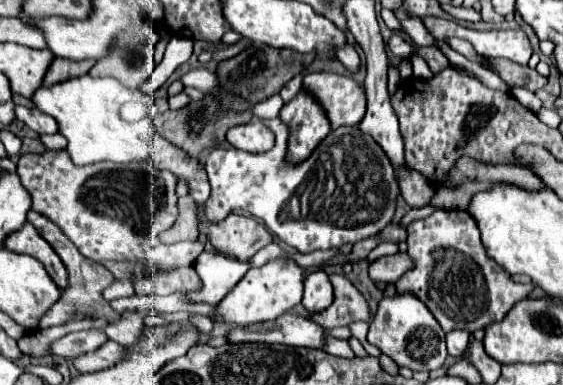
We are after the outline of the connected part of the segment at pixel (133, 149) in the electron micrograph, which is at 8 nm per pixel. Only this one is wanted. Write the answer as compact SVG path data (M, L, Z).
M80 76L58 86L38 88L32 96L38 110L50 114L58 122L58 130L68 140L68 154L72 162L84 166L94 162L150 162L156 170L170 170L176 180L188 184L188 196L194 198L198 206L206 202L210 194L210 184L206 178L204 162L192 158L182 148L170 144L158 136L152 116L156 110L154 100L142 90L130 90L116 82L116 78L92 78Z

